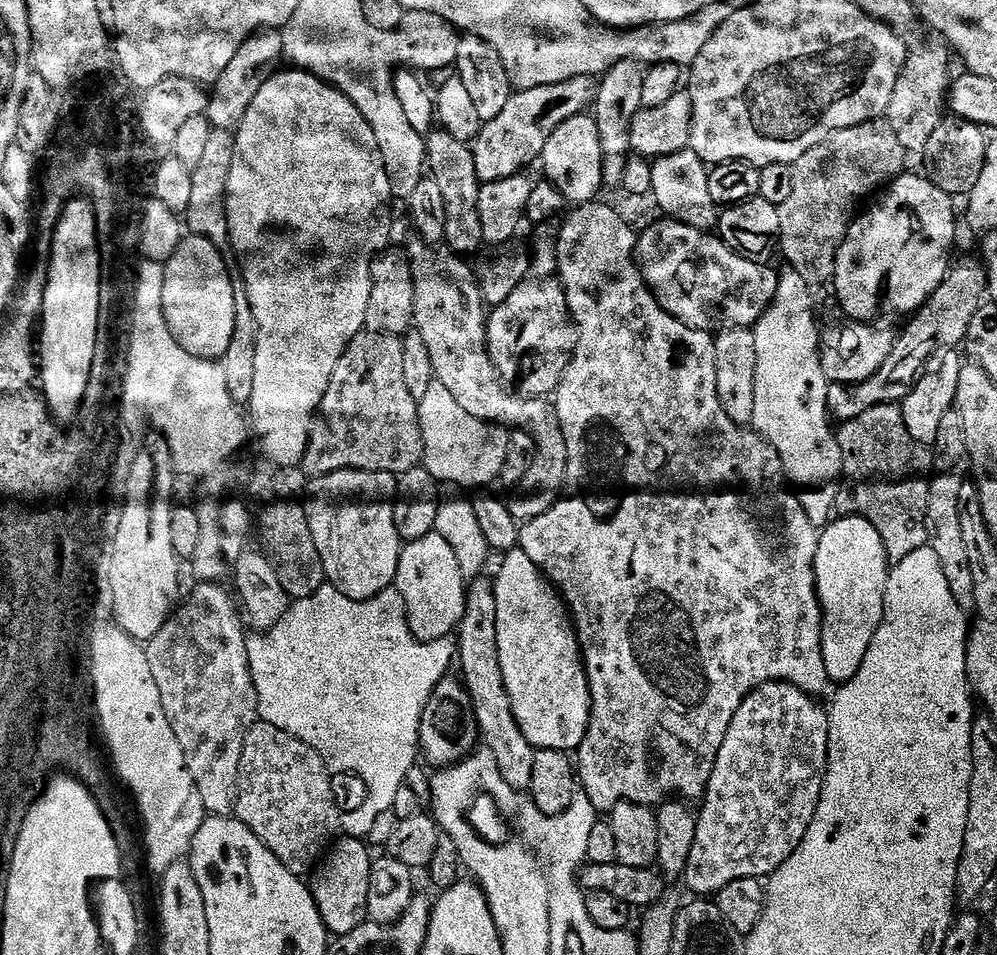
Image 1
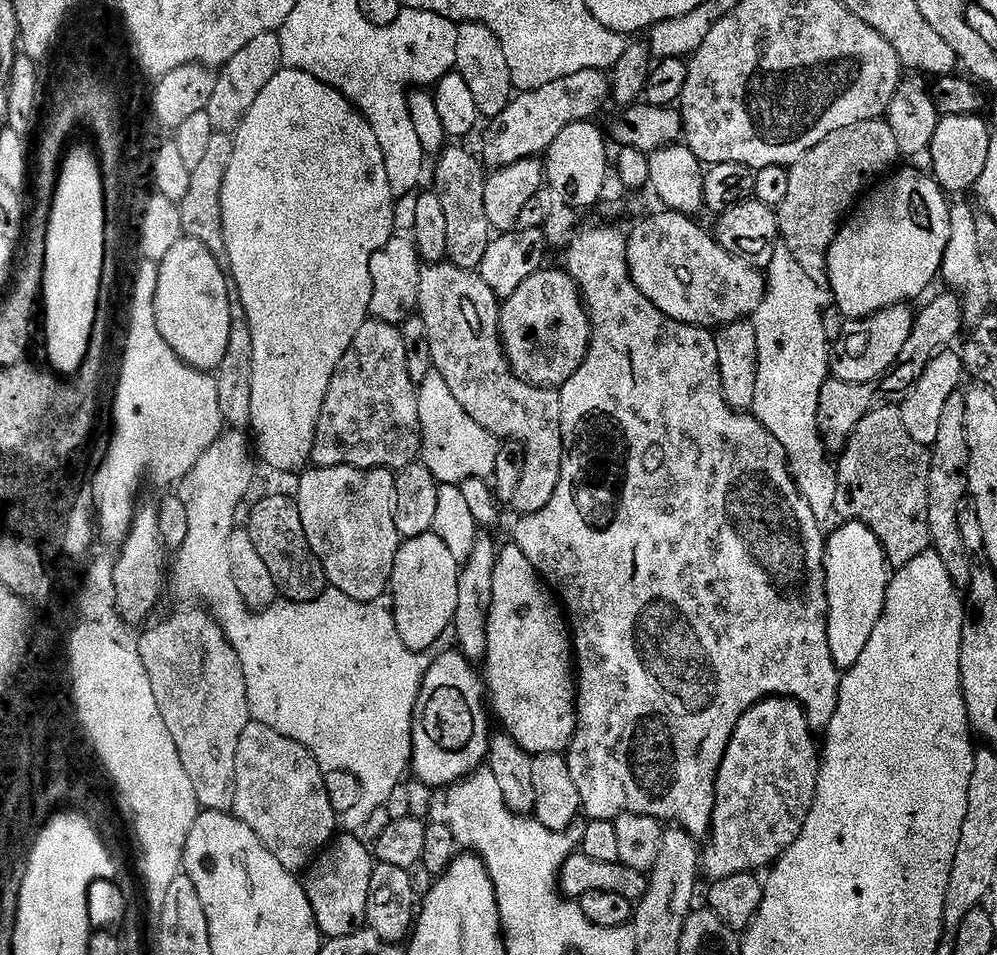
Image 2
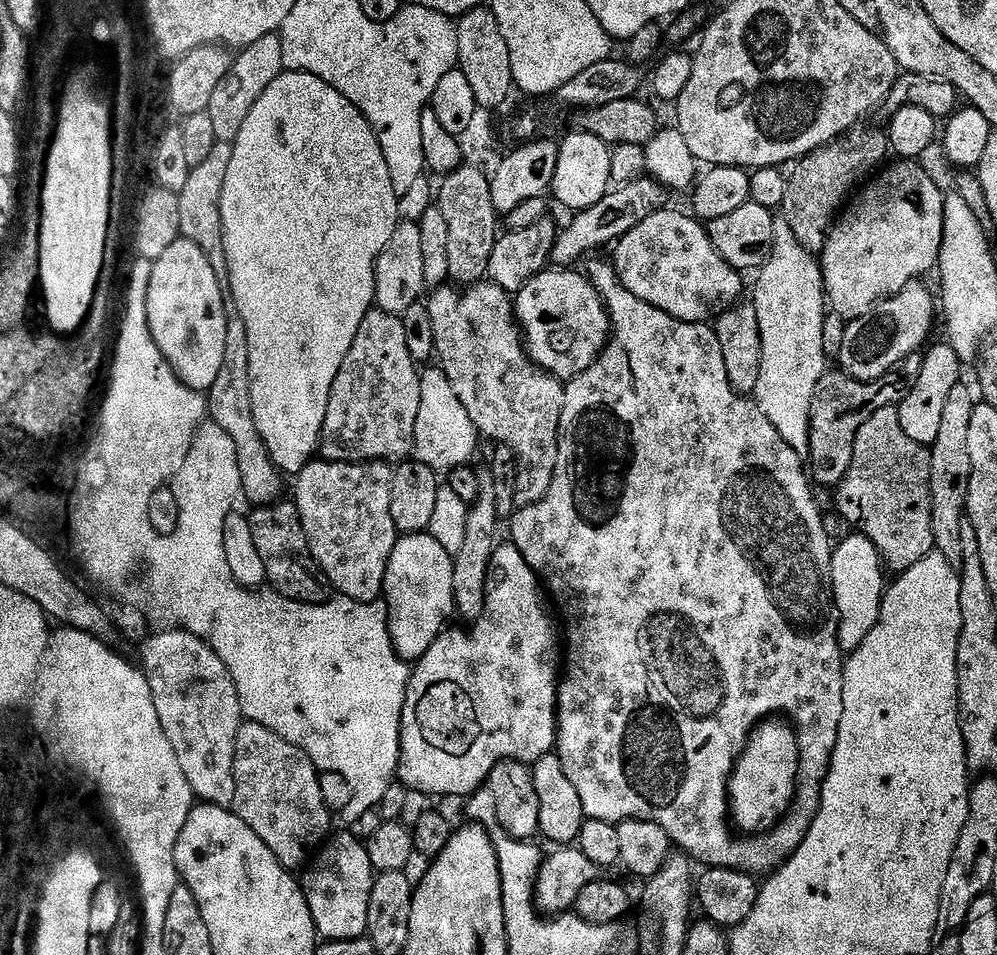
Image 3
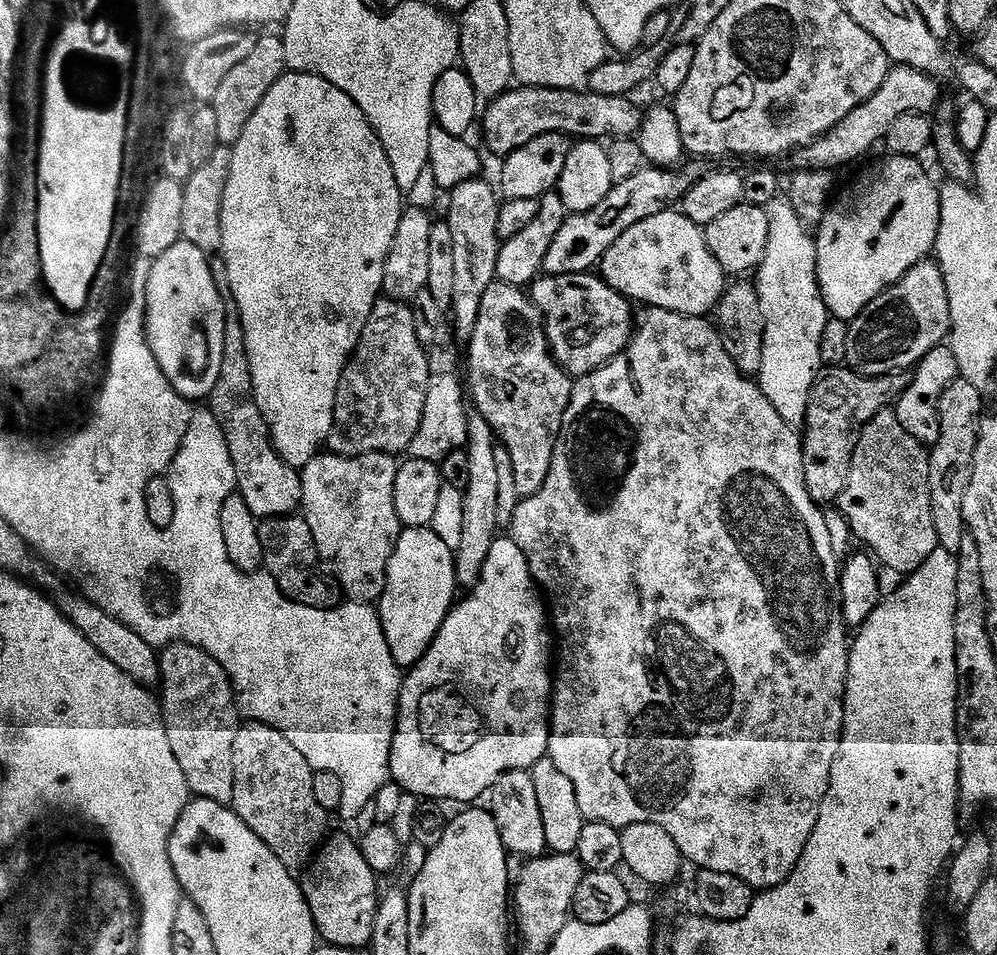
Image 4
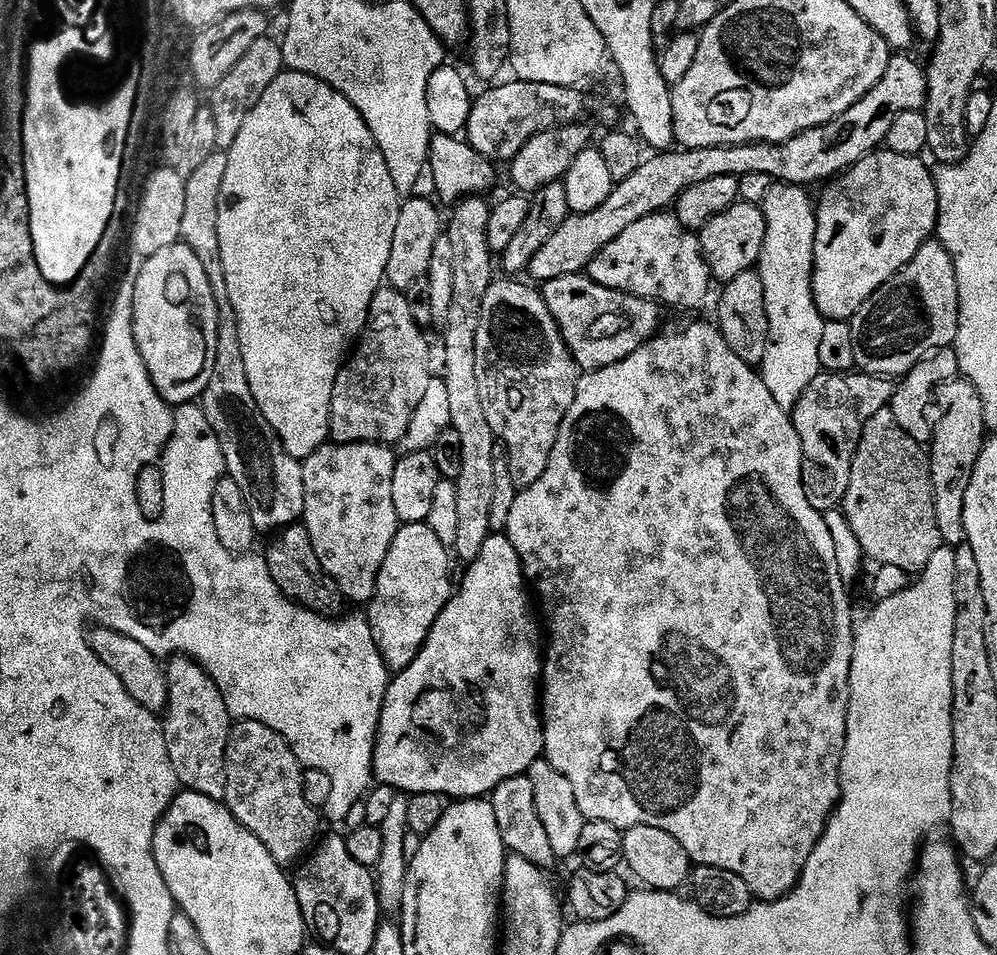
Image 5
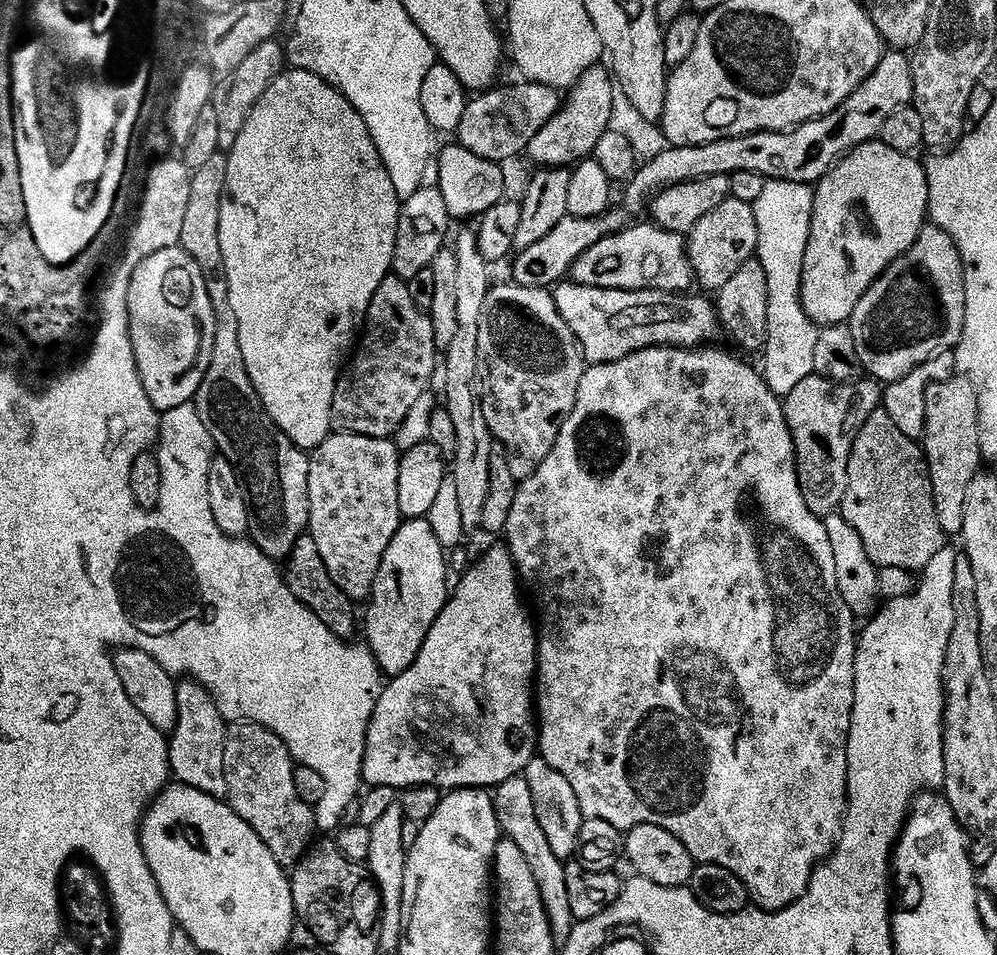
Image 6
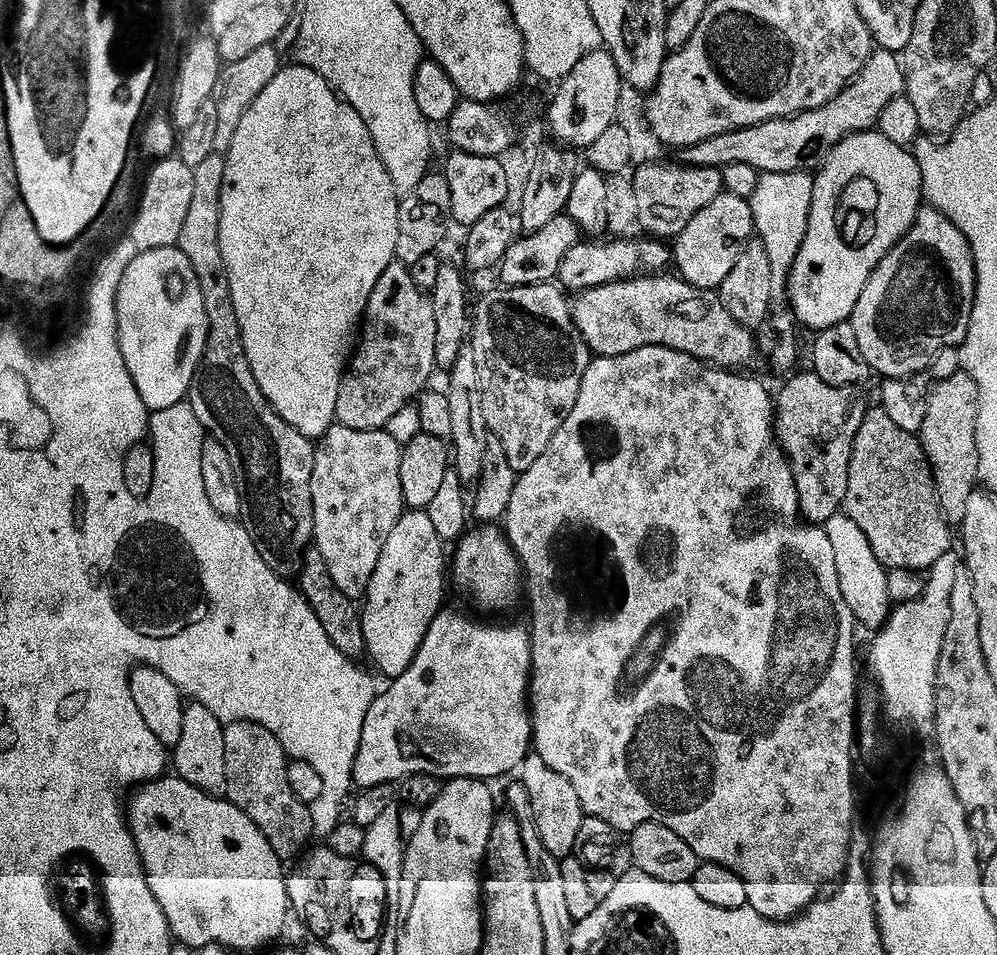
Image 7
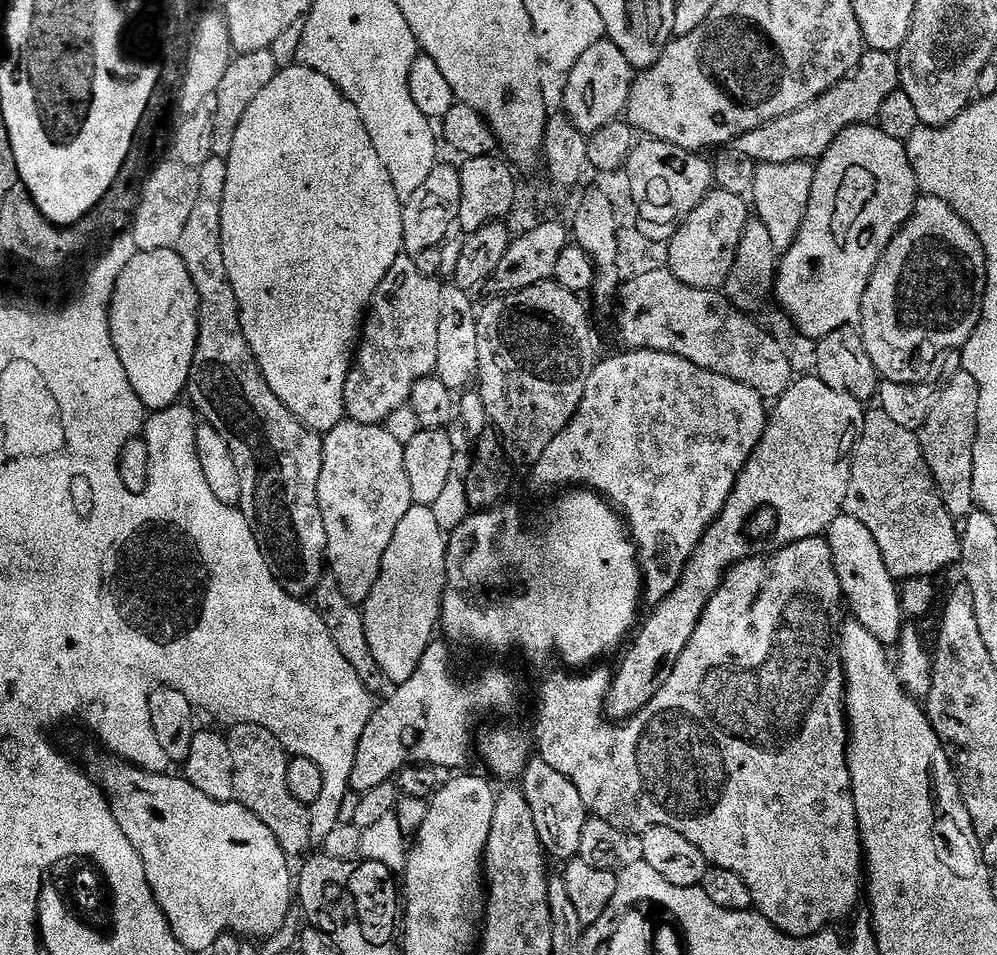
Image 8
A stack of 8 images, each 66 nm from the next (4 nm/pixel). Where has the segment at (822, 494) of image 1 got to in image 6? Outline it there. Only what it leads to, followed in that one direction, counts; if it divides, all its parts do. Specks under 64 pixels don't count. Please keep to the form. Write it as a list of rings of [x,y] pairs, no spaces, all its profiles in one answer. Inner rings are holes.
[[[769,180],[762,186],[758,202],[752,205],[754,222],[758,222],[758,246],[755,259],[766,270],[766,322],[768,341],[762,359],[764,381],[774,395],[788,396],[802,378],[813,375],[814,349],[818,346],[820,328],[802,306],[802,266],[806,262],[806,246],[810,242],[810,226],[814,214],[813,185],[802,182]]]

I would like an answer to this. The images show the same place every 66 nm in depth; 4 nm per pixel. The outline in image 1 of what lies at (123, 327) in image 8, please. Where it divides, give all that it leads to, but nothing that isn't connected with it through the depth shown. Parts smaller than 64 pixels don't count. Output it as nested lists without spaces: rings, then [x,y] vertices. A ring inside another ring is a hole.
[[[191,234],[185,235],[181,239],[178,250],[174,250],[174,254],[164,264],[164,285],[162,286],[162,310],[166,314],[166,326],[170,328],[170,334],[174,336],[178,342],[178,346],[182,346],[182,350],[186,350],[190,354],[199,358],[199,360],[215,360],[217,362],[223,360],[226,354],[226,349],[230,346],[230,338],[234,338],[234,279],[233,273],[228,273],[230,267],[229,261],[222,258],[222,254],[218,254],[218,250],[210,242],[206,242],[206,238],[194,236]]]

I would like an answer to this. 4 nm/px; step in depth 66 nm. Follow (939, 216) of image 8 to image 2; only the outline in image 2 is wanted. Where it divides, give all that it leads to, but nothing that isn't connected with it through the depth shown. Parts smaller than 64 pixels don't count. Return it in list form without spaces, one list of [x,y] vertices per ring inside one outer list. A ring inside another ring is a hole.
[[[907,303],[884,308],[866,320],[858,320],[847,325],[846,331],[835,341],[834,351],[830,356],[830,372],[835,379],[851,384],[865,384],[879,380],[886,369],[902,354],[906,338],[910,338],[914,323],[914,312]]]

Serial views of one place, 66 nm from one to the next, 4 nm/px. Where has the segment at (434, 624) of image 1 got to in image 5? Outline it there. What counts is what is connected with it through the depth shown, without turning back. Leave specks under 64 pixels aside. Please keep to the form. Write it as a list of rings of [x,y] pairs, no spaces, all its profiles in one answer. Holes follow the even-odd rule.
[[[428,523],[406,524],[396,530],[396,537],[378,574],[376,593],[366,608],[374,642],[393,673],[401,672],[418,658],[438,614],[454,595],[454,580],[448,573],[449,549],[438,542],[438,534]]]

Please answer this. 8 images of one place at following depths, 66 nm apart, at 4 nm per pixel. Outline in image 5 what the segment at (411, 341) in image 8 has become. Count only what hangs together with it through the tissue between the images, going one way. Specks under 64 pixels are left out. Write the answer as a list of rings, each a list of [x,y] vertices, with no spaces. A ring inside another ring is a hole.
[[[385,286],[378,290],[378,294],[374,294],[374,302],[370,302],[368,325],[361,332],[350,359],[334,382],[328,431],[335,443],[399,445],[410,426],[410,418],[414,418],[414,410],[418,410],[418,402],[422,402],[426,395],[426,386],[430,386],[434,378],[432,352],[428,349],[424,334],[425,329],[414,320],[405,293]]]

